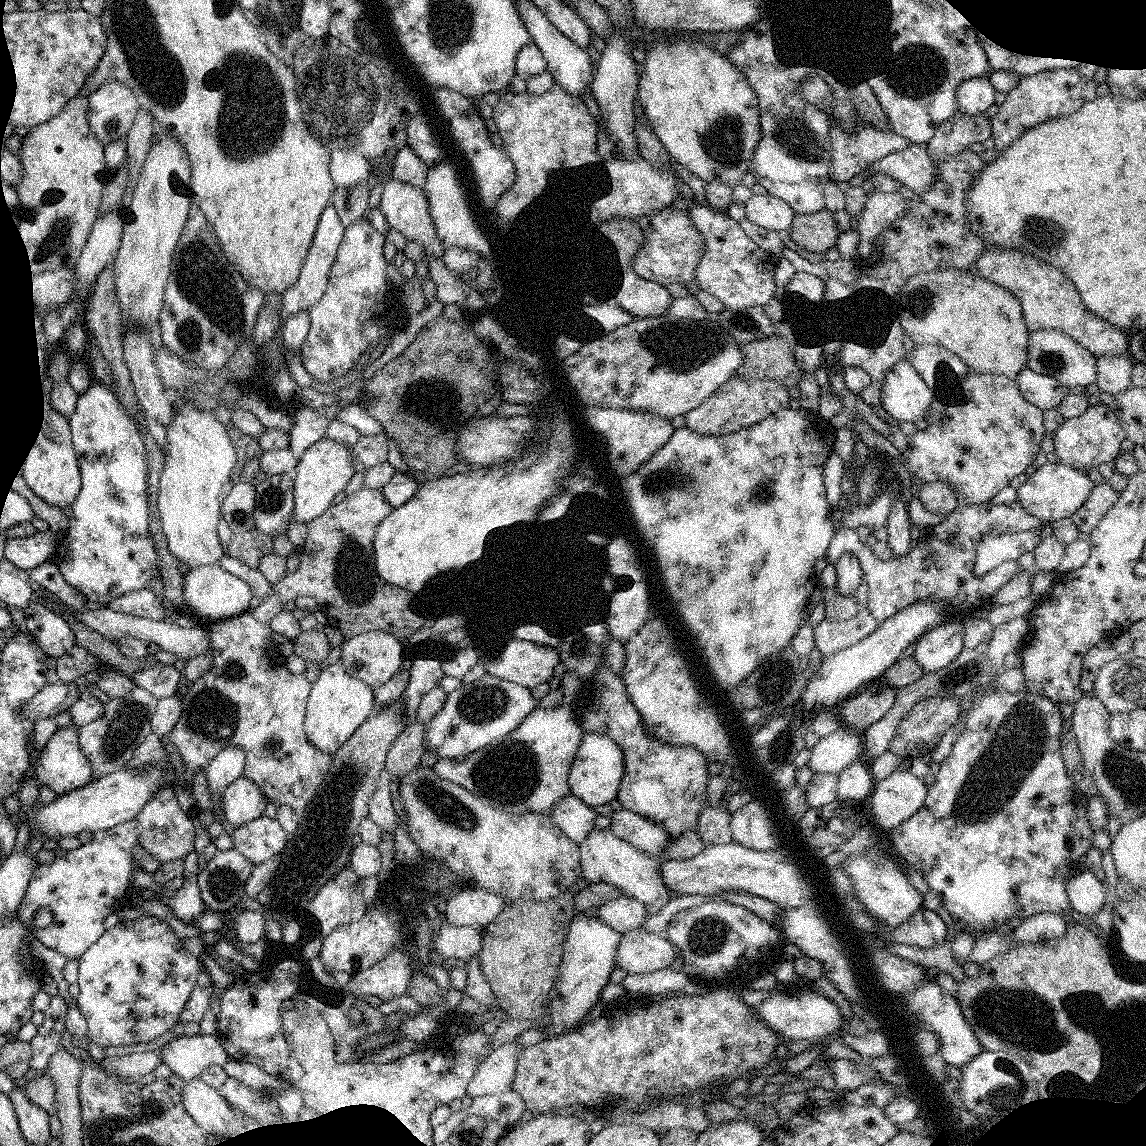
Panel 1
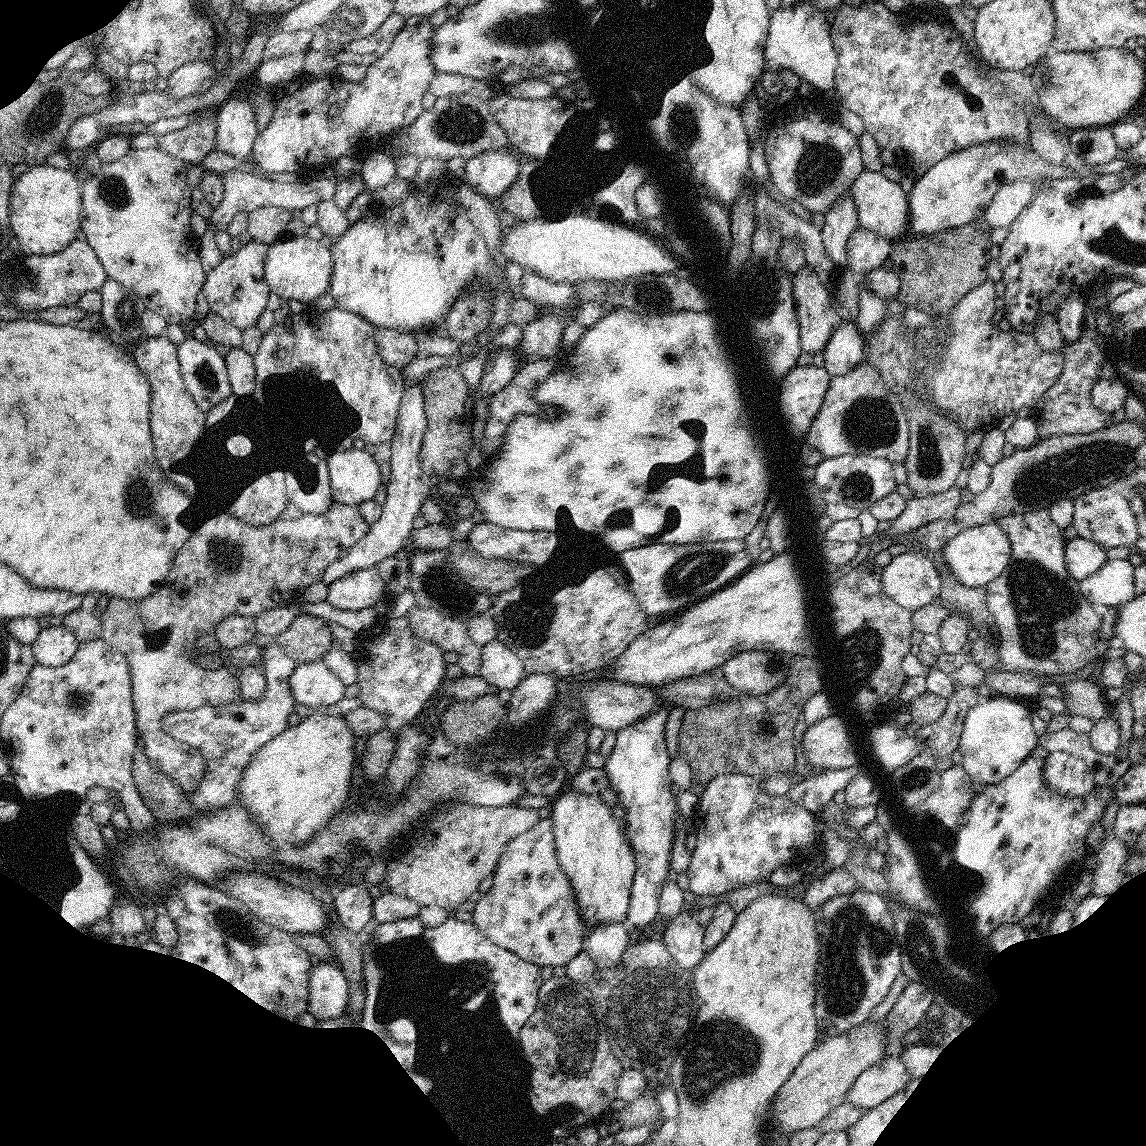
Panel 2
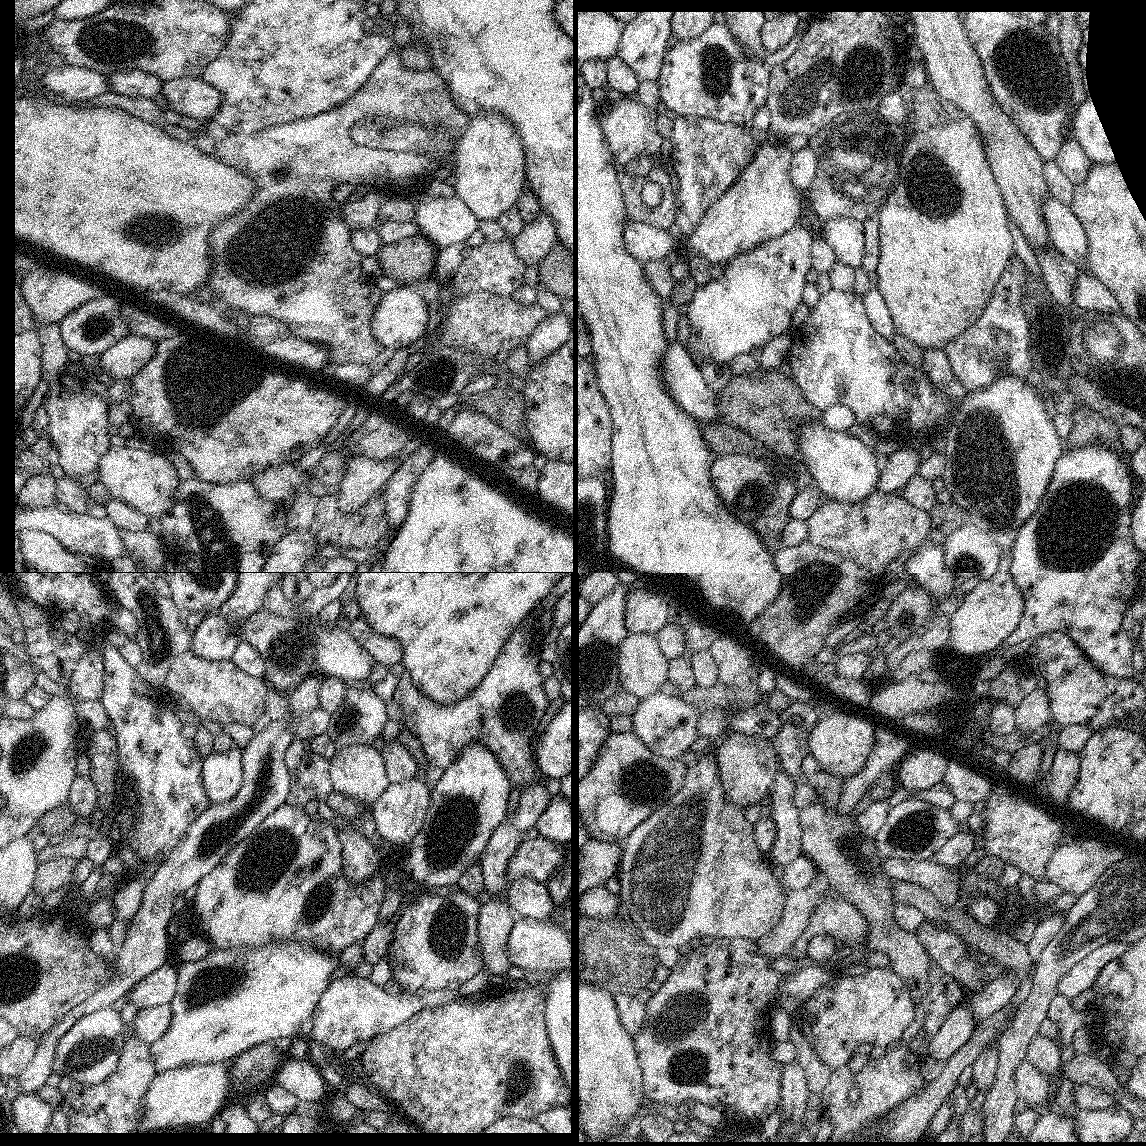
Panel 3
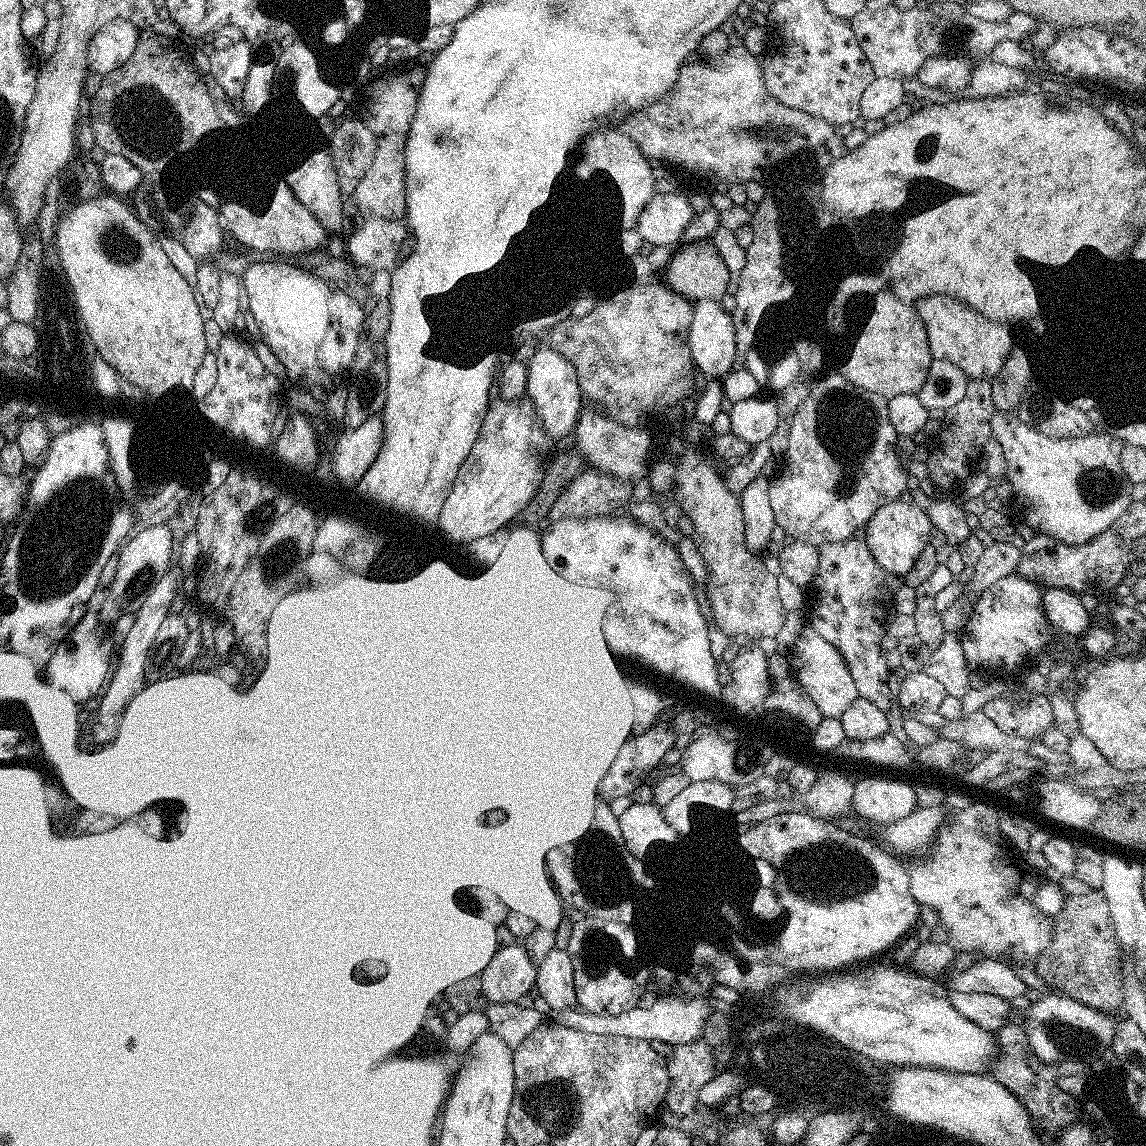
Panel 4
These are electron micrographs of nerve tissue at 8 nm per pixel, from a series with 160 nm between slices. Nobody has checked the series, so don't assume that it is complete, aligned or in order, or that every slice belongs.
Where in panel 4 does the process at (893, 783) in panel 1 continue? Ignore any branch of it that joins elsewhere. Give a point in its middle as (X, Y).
(883, 796)

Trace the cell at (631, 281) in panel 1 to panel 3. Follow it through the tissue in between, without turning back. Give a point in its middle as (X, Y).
(556, 329)

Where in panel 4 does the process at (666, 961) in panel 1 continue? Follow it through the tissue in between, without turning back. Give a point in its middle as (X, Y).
(509, 975)

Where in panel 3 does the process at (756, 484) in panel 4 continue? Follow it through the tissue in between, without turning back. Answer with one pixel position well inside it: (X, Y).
(366, 478)

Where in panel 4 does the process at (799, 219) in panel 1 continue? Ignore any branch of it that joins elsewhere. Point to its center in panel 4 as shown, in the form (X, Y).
(693, 271)

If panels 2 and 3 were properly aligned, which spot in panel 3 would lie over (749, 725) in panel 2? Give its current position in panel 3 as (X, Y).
(770, 438)

